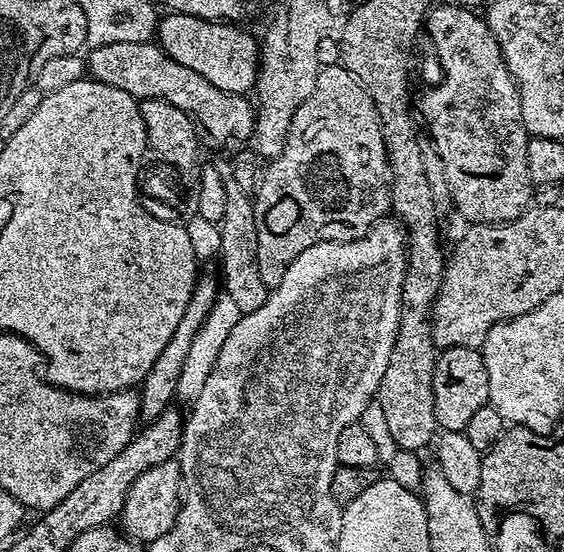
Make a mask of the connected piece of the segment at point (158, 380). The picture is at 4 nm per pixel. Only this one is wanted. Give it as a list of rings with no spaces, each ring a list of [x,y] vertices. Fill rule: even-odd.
[[[203,275],[196,280],[195,290],[189,299],[189,307],[185,307],[185,315],[181,315],[177,331],[173,331],[169,343],[165,343],[165,351],[161,351],[161,355],[157,355],[157,359],[153,362],[153,367],[149,367],[149,375],[145,375],[143,384],[138,390],[139,415],[144,422],[154,421],[157,415],[164,413],[176,400],[177,383],[181,379],[181,370],[185,367],[185,358],[189,356],[189,347],[192,346],[197,331],[201,331],[201,323],[205,323],[209,311],[213,311],[213,303],[219,296],[221,285],[216,278],[214,281],[213,278]]]

